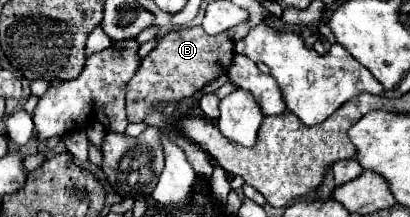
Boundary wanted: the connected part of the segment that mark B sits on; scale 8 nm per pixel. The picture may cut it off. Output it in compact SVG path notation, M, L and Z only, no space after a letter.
M202 26L194 28L180 28L168 32L164 38L158 40L158 46L148 54L148 58L142 62L142 66L136 70L132 80L128 82L126 88L126 113L130 123L140 123L144 116L150 112L150 102L152 100L182 100L192 96L194 92L202 90L206 84L216 80L220 74L226 74L234 56L234 44L226 34L220 36L208 36Z

